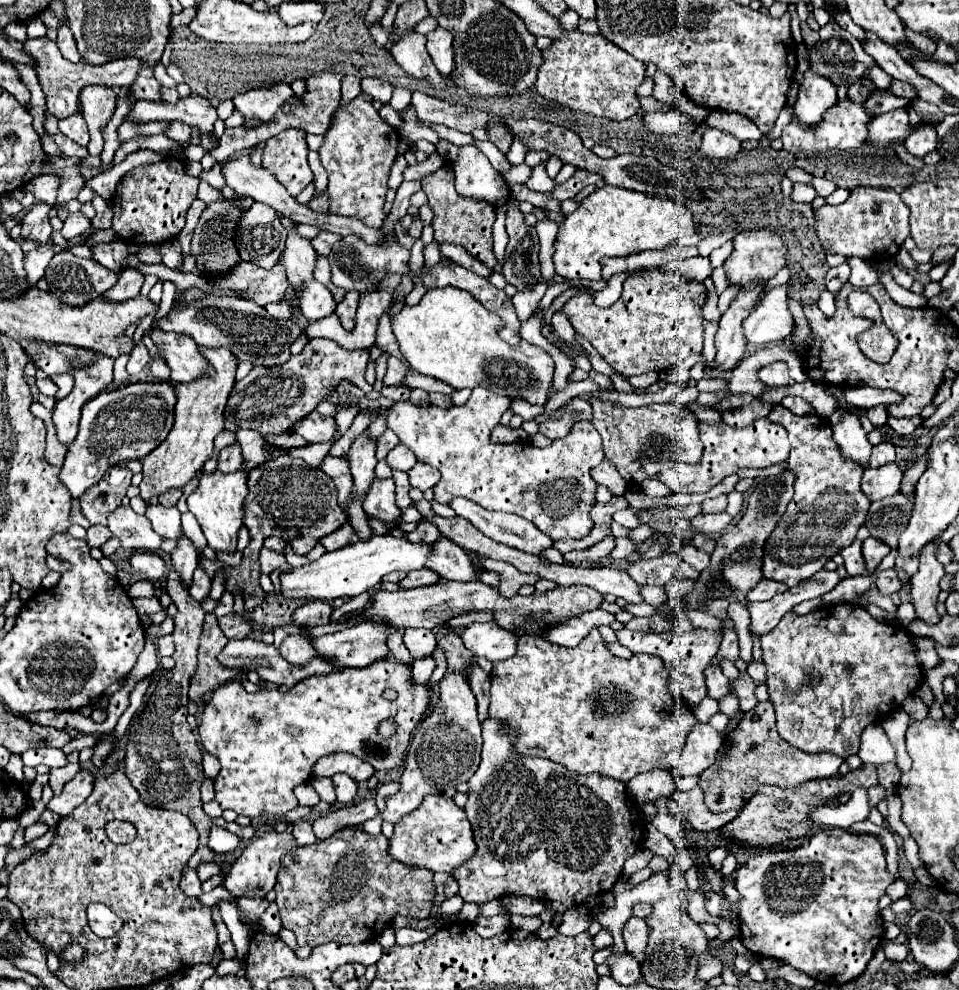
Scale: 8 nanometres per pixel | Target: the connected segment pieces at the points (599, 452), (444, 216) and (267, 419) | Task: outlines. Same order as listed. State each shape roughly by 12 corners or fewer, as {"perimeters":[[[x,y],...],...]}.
{"perimeters":[[[475,387],[461,407],[397,401],[383,417],[461,495],[583,539],[605,457],[577,421],[545,449],[495,445],[511,399]],[[451,165],[425,175],[437,243],[495,269],[489,203],[463,199]],[[311,339],[269,367],[269,389],[233,389],[225,419],[289,431],[341,379],[369,393],[369,351]]]}

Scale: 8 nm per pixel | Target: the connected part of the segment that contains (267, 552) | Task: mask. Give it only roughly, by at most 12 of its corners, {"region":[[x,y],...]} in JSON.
{"region":[[261,549],[259,563],[263,573],[273,569],[291,571],[283,553]]}

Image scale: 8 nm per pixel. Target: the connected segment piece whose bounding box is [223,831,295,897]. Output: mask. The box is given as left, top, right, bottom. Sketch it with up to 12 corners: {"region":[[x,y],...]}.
{"region":[[287,831],[251,841],[225,877],[235,897],[265,897],[281,857],[295,845]]}

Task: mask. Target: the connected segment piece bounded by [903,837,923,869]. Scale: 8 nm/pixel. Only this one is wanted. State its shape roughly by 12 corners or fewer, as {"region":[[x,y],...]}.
{"region":[[905,839],[905,857],[913,869],[923,867],[917,855],[917,843]]}

